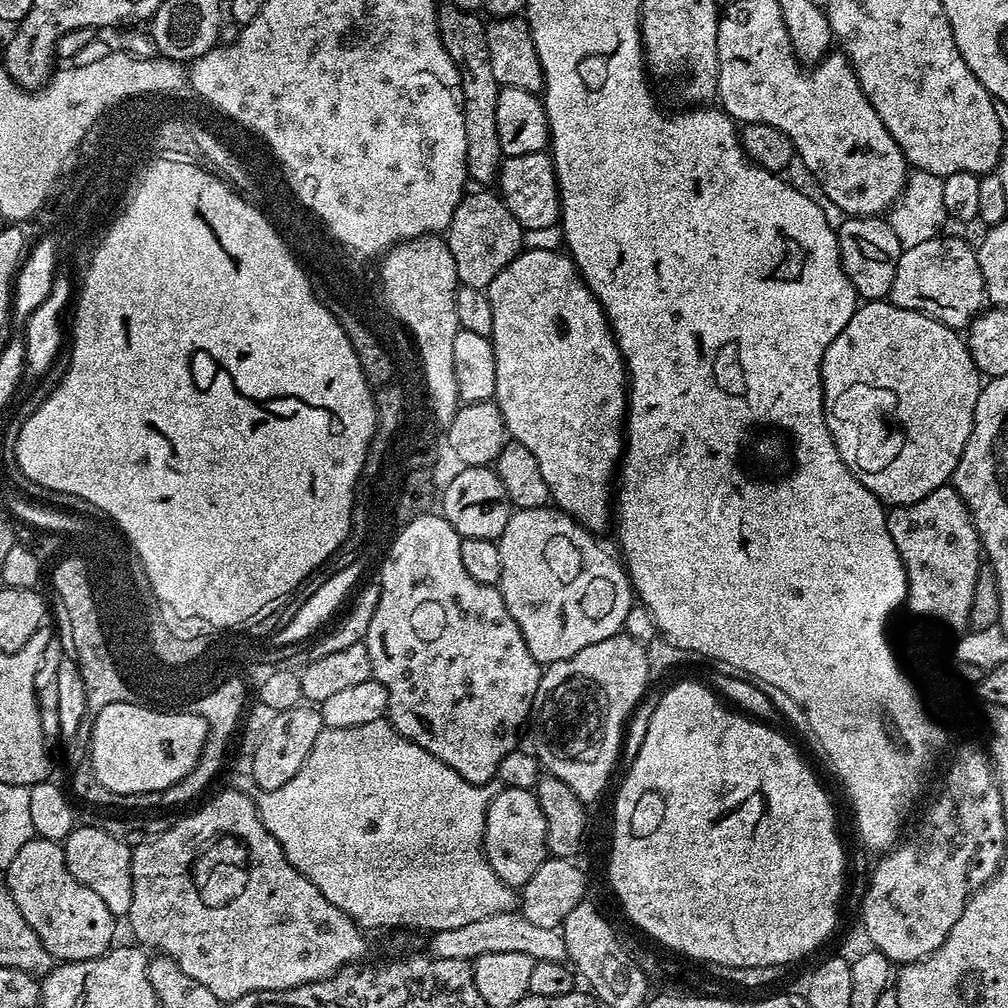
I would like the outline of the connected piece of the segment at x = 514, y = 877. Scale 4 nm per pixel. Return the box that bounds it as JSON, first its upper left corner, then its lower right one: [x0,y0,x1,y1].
[484,787,549,890]

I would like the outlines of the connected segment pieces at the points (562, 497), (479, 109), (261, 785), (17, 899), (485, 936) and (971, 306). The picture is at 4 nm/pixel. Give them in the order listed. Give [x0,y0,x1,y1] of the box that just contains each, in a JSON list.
[[487,249,628,534],[436,2,502,186],[250,702,324,792],[6,838,117,962],[431,910,568,962],[887,234,986,329]]

